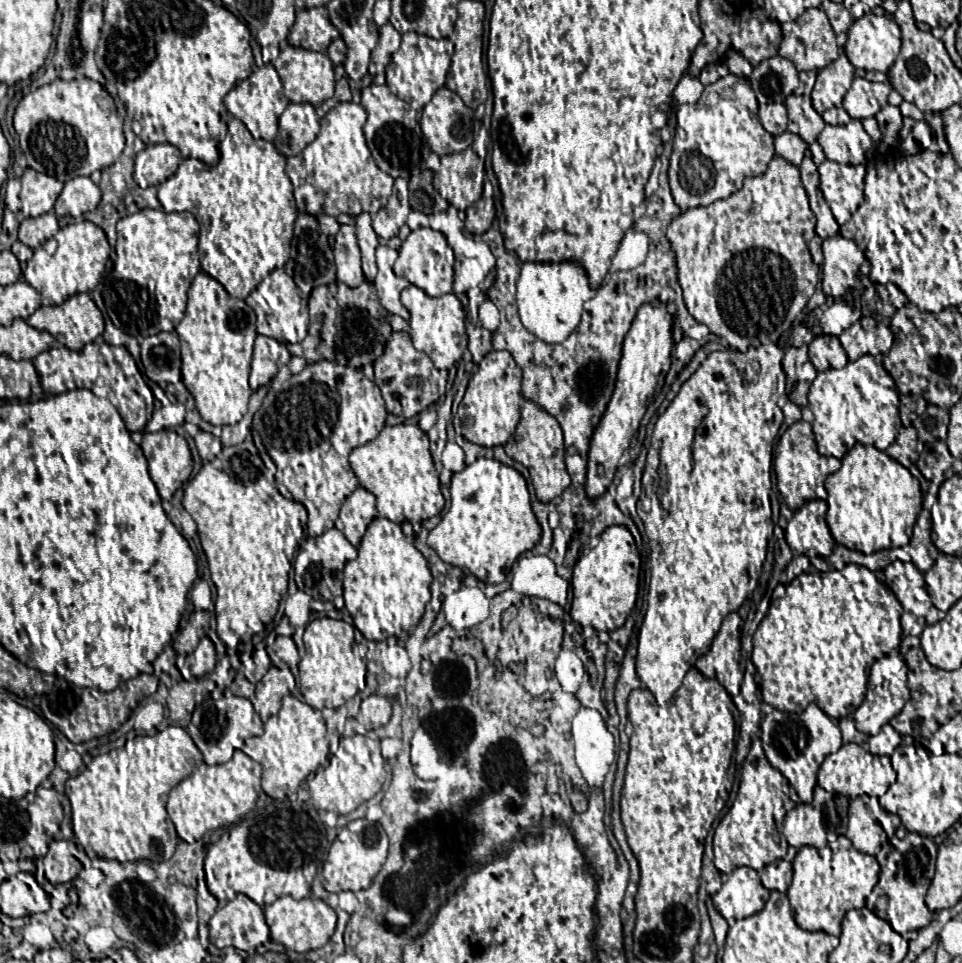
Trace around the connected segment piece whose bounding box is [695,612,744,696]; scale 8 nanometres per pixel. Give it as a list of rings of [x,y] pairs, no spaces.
[[[732,612],[724,618],[720,632],[714,636],[708,652],[698,658],[695,667],[707,678],[715,678],[732,694],[738,696],[742,684],[742,652],[740,652],[742,618]]]

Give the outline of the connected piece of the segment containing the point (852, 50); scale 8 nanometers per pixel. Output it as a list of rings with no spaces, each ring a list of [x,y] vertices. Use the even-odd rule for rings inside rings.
[[[866,12],[848,30],[844,54],[862,70],[888,72],[900,52],[900,28],[892,18]]]

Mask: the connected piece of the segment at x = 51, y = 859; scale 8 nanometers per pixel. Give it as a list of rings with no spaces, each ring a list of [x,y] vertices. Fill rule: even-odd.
[[[53,840],[49,843],[48,852],[43,858],[45,876],[52,884],[72,881],[82,868],[82,864],[67,853],[68,842]]]

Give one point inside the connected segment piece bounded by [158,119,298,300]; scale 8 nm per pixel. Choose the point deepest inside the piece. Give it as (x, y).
(244, 204)

